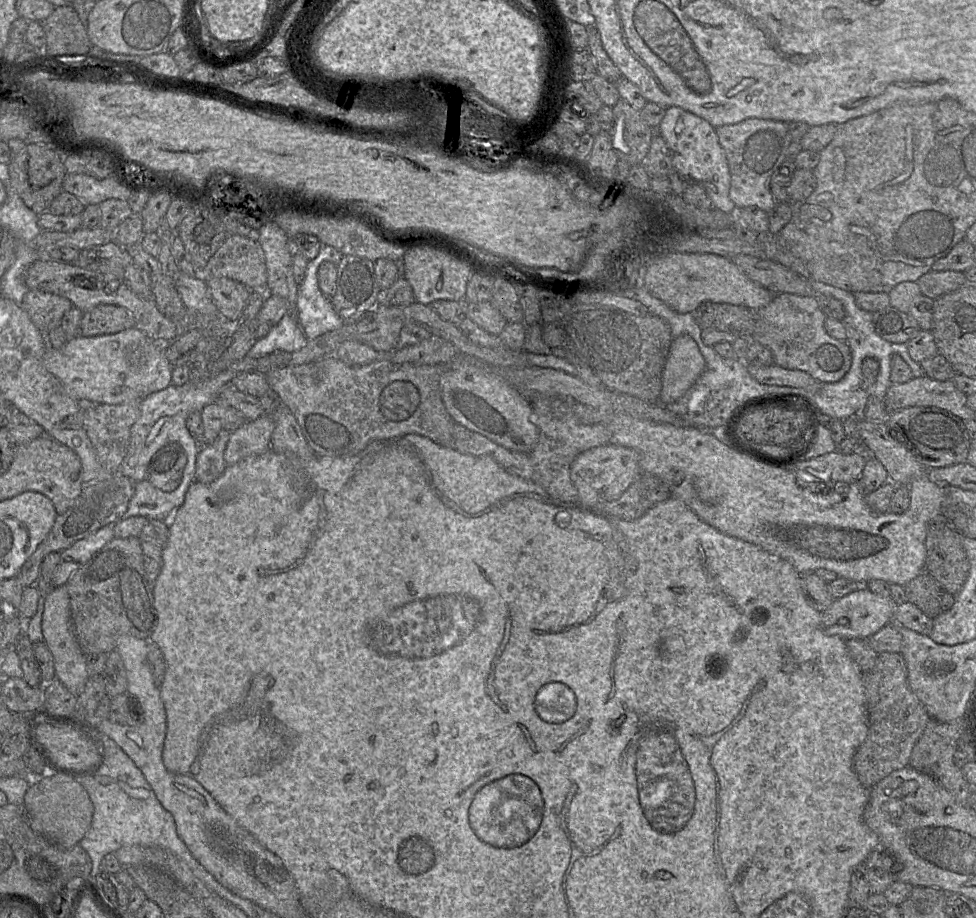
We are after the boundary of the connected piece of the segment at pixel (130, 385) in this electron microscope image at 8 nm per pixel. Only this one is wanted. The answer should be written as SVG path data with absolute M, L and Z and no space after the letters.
M135 327L113 334L90 337L78 335L70 338L61 349L47 348L43 356L43 364L57 379L66 395L94 403L121 404L135 398L145 398L171 385L173 367L165 354L168 342L170 341L153 339Z

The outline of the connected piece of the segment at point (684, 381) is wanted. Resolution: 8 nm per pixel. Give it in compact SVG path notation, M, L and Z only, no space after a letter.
M689 335L673 339L662 372L661 405L676 402L695 384L706 364L697 343Z

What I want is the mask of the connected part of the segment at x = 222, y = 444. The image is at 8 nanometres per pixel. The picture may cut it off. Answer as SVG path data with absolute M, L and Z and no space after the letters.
M221 430L210 445L199 449L194 481L208 484L222 475L227 467L224 451L230 434L227 430Z

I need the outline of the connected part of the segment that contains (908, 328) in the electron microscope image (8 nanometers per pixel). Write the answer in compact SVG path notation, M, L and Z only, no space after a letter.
M891 306L873 313L873 323L881 338L897 344L907 344L922 330L908 313Z

